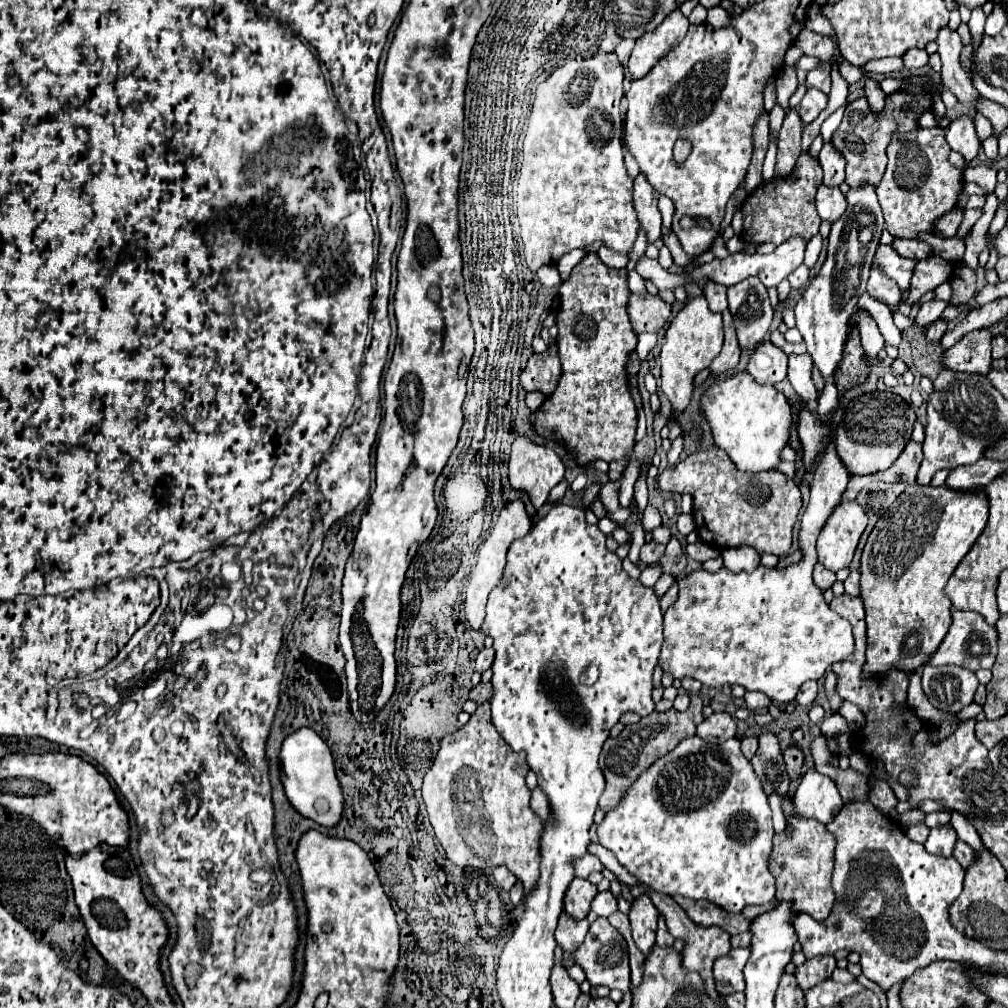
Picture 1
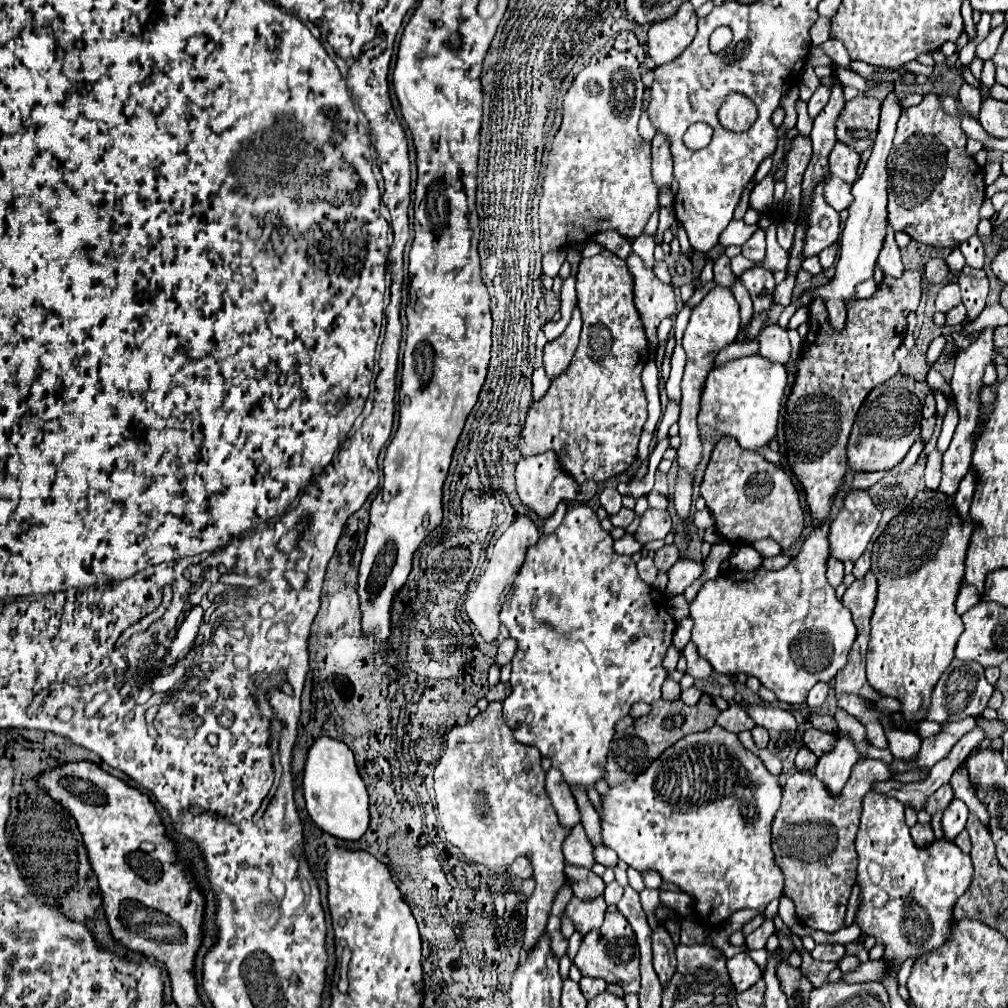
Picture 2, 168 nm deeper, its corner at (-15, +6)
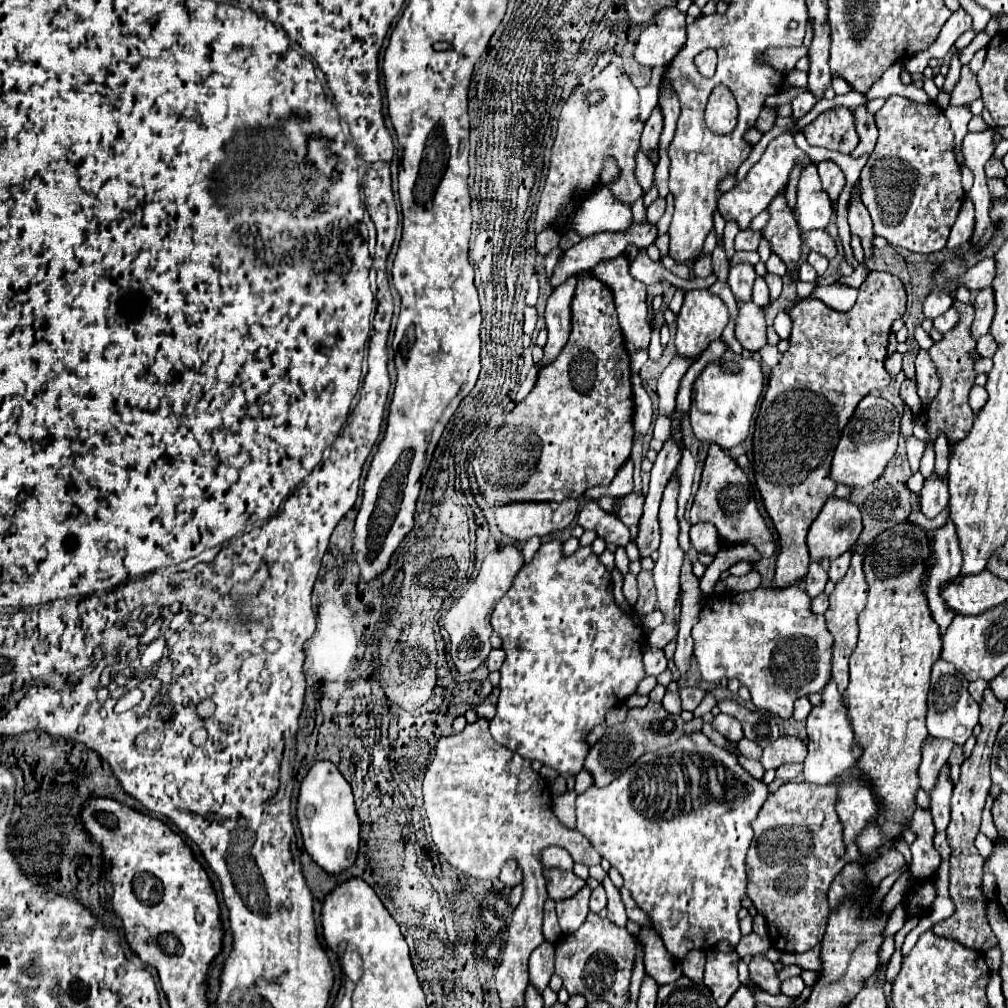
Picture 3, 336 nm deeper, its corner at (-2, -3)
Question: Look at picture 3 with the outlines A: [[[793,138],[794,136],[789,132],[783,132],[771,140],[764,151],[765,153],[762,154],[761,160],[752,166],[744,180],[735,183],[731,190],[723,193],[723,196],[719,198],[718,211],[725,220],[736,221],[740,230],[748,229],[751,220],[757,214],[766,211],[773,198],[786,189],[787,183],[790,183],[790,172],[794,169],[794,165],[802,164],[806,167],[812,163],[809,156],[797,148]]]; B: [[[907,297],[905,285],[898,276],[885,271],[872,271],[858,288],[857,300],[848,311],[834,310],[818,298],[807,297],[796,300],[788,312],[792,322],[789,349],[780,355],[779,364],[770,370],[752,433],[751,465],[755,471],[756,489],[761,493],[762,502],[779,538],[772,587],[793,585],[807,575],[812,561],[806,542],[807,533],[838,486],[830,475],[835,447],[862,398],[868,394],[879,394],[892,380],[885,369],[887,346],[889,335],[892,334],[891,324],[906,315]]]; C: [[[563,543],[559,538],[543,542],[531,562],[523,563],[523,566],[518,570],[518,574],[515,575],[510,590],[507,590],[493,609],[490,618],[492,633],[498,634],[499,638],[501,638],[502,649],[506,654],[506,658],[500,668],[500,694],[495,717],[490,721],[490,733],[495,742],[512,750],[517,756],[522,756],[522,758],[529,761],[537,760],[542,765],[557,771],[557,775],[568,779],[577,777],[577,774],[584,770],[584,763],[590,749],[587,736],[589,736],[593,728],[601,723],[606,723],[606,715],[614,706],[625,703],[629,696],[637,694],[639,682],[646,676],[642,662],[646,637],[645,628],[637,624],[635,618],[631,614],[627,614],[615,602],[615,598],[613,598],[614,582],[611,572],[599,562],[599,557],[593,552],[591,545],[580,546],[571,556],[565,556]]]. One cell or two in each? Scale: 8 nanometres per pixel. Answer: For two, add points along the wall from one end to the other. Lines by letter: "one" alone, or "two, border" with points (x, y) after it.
A: one
B: one
C: one

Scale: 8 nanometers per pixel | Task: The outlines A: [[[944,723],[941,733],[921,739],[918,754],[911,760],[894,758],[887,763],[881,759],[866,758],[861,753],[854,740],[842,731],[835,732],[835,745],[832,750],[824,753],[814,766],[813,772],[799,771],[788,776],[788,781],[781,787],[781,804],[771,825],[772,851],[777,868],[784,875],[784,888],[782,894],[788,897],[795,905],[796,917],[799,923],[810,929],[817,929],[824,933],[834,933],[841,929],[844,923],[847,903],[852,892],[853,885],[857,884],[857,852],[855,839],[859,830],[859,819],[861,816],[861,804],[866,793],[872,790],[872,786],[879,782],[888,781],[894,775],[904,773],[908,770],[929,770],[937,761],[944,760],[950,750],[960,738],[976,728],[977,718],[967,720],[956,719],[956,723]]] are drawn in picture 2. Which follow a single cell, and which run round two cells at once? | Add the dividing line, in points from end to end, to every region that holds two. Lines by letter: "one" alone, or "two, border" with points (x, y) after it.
A: two, border (866, 759), (859, 762), (852, 769), (844, 786), (836, 793), (832, 793), (813, 772)

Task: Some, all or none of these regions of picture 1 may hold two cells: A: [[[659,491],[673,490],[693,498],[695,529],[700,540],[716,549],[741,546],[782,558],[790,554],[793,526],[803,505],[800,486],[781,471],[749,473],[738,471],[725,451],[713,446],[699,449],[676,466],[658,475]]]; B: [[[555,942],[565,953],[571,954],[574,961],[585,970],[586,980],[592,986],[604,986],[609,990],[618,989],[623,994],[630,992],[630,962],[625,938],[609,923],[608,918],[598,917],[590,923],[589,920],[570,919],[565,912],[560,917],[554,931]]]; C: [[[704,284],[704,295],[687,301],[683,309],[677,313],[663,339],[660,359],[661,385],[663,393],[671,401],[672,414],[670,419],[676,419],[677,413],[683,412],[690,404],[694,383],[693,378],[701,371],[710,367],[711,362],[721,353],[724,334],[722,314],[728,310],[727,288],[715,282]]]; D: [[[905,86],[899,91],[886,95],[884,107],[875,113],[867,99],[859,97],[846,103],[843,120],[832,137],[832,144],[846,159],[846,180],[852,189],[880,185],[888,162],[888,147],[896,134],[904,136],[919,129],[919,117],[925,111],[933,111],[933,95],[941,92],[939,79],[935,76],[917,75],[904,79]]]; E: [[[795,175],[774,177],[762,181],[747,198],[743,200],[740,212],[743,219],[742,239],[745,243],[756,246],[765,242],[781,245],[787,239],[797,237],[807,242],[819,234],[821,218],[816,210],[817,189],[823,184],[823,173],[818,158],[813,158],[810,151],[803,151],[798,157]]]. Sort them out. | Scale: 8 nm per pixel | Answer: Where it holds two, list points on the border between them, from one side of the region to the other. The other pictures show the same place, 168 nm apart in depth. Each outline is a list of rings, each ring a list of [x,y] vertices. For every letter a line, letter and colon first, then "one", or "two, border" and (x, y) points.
A: one
B: two, border (590, 923), (581, 944), (572, 954)
C: two, border (704, 295), (708, 307), (713, 312), (721, 314)
D: one
E: one

